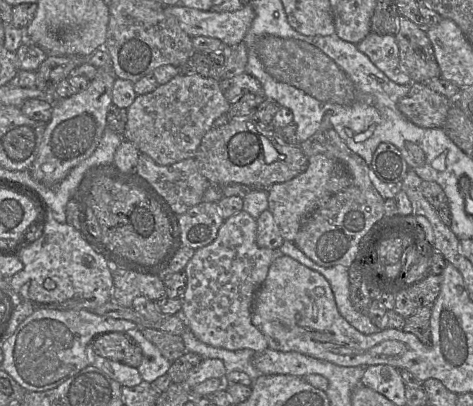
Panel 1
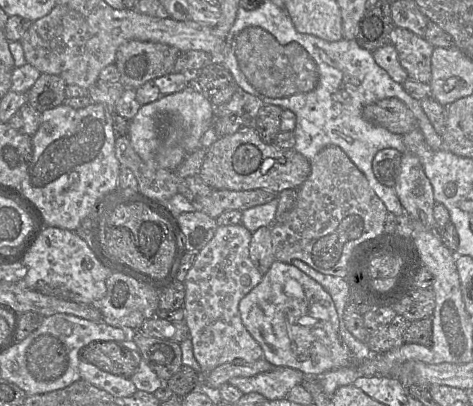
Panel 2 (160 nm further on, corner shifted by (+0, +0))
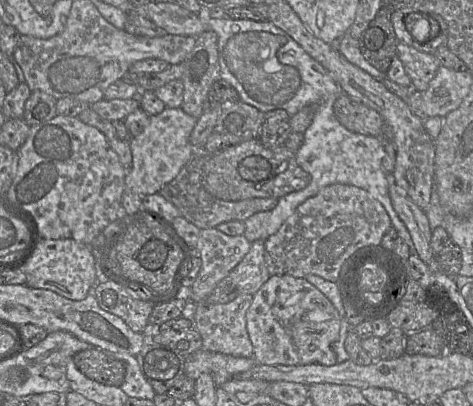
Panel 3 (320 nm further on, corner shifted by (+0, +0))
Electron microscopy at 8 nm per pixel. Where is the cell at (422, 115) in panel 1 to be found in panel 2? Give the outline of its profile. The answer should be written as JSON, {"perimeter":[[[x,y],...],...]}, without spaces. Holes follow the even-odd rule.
{"perimeter":[[[386,98],[364,107],[362,117],[373,126],[383,127],[394,134],[405,135],[417,126],[417,120],[408,107],[397,98]]]}

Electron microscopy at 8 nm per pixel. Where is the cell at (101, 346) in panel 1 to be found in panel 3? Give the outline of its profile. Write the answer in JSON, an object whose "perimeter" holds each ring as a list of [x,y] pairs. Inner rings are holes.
{"perimeter":[[[90,347],[76,353],[73,361],[76,368],[87,378],[104,385],[120,387],[124,382],[126,368],[112,353]]]}

